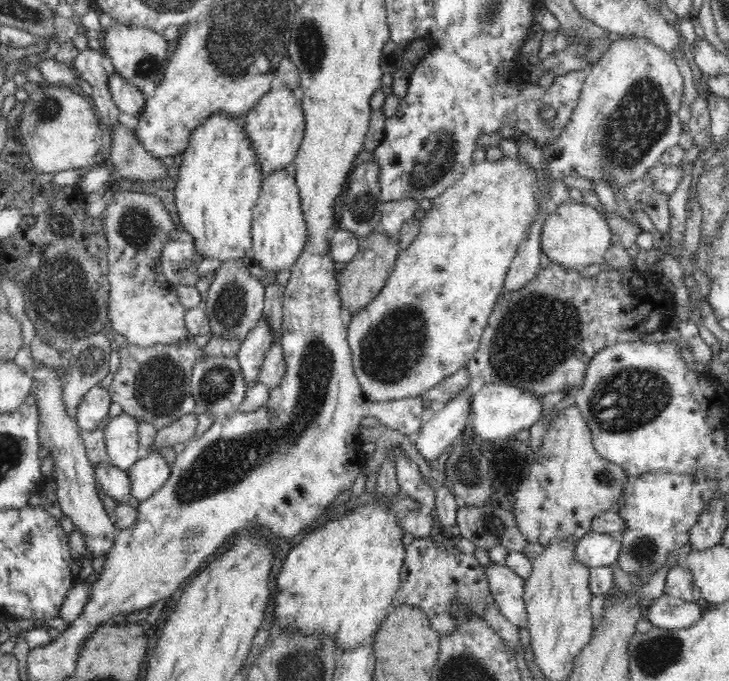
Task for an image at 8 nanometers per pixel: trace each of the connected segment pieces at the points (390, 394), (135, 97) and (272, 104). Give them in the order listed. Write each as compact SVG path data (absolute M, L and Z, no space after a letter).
M503 155L502 160L496 160L496 162L484 159L473 163L468 170L464 170L462 178L455 181L447 190L444 190L440 197L432 199L432 209L426 212L421 220L418 236L408 245L408 248L402 249L398 253L395 268L388 277L384 288L376 295L376 298L372 299L372 302L369 302L364 308L357 310L351 316L351 321L347 328L347 341L353 356L353 371L360 383L362 393L364 393L363 398L368 400L368 403L423 397L427 391L440 384L446 377L458 372L464 366L468 367L468 362L476 354L476 350L480 346L485 326L488 324L488 319L496 306L498 297L502 293L504 281L516 254L516 249L526 236L527 230L531 227L537 213L540 189L537 178L530 173L534 168L526 160L523 160L521 156L519 158L518 162L518 160L513 160Z
M115 71L108 73L108 86L110 87L112 99L114 99L121 112L130 114L134 118L142 116L146 99L142 96L140 89L116 74Z
M278 87L268 91L241 119L246 135L256 149L258 163L262 167L264 178L269 174L282 170L288 164L293 164L306 126L306 117L302 109L302 99L297 98L290 87Z

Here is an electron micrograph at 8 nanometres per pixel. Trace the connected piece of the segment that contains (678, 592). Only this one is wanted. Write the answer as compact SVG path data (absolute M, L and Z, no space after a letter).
M684 562L676 564L668 571L664 594L680 598L686 602L702 600L700 588L696 586L693 574Z

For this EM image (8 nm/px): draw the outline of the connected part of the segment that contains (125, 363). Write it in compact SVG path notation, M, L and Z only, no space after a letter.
M184 340L148 347L128 343L124 348L116 349L121 362L108 391L112 401L122 407L123 414L128 414L138 422L148 422L158 430L196 412L197 405L190 387L194 365L202 357L202 349L196 343Z

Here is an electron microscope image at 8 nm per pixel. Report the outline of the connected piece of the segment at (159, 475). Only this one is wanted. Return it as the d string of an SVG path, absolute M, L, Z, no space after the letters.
M148 453L128 471L132 482L132 496L139 501L148 500L171 476L171 468L160 453Z

